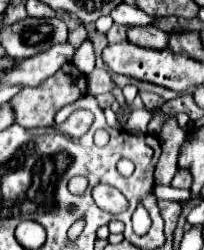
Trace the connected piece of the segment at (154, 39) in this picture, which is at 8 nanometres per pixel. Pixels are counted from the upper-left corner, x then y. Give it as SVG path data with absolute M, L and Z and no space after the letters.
M128 27L128 41L134 45L144 45L150 49L166 49L168 33L158 27Z

